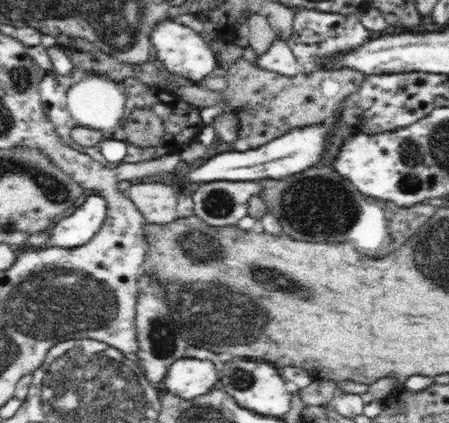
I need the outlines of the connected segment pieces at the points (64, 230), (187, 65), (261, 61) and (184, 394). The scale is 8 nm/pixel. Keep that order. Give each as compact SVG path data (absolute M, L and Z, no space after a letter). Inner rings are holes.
M95 193L68 215L55 223L51 231L50 247L74 248L86 244L103 225L108 201Z
M174 20L158 22L150 34L150 40L157 57L164 62L167 70L173 74L178 74L193 80L195 83L203 82L214 68L216 68L216 56L211 44L192 28L182 25Z
M279 36L274 38L272 46L264 54L258 56L257 65L255 66L284 76L296 76L301 72L297 58L291 51L289 44Z
M184 357L173 362L166 371L164 378L162 379L162 386L164 386L163 391L171 392L174 396L178 398L183 398L184 400L192 400L198 396L210 392L210 390L219 387L219 372L216 366L210 358L200 360L193 358Z

